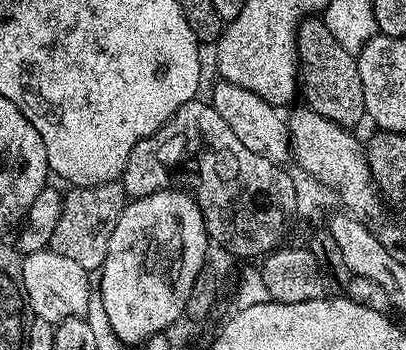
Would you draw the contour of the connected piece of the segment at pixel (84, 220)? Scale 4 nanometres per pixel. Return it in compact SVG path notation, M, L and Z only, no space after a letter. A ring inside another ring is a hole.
M119 180L69 188L64 193L58 227L54 227L51 252L66 255L66 259L74 259L74 263L78 263L85 271L99 271L106 263L110 235L114 235L114 227L118 227L118 219L122 219L125 204L126 194Z

